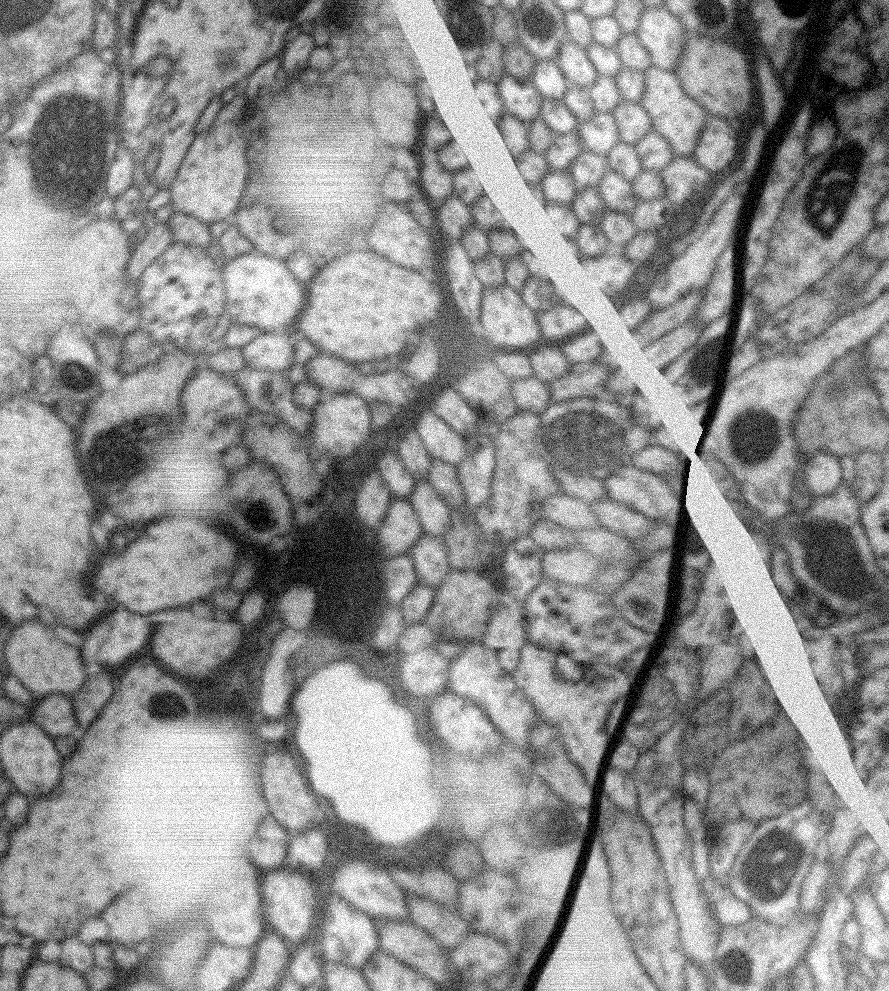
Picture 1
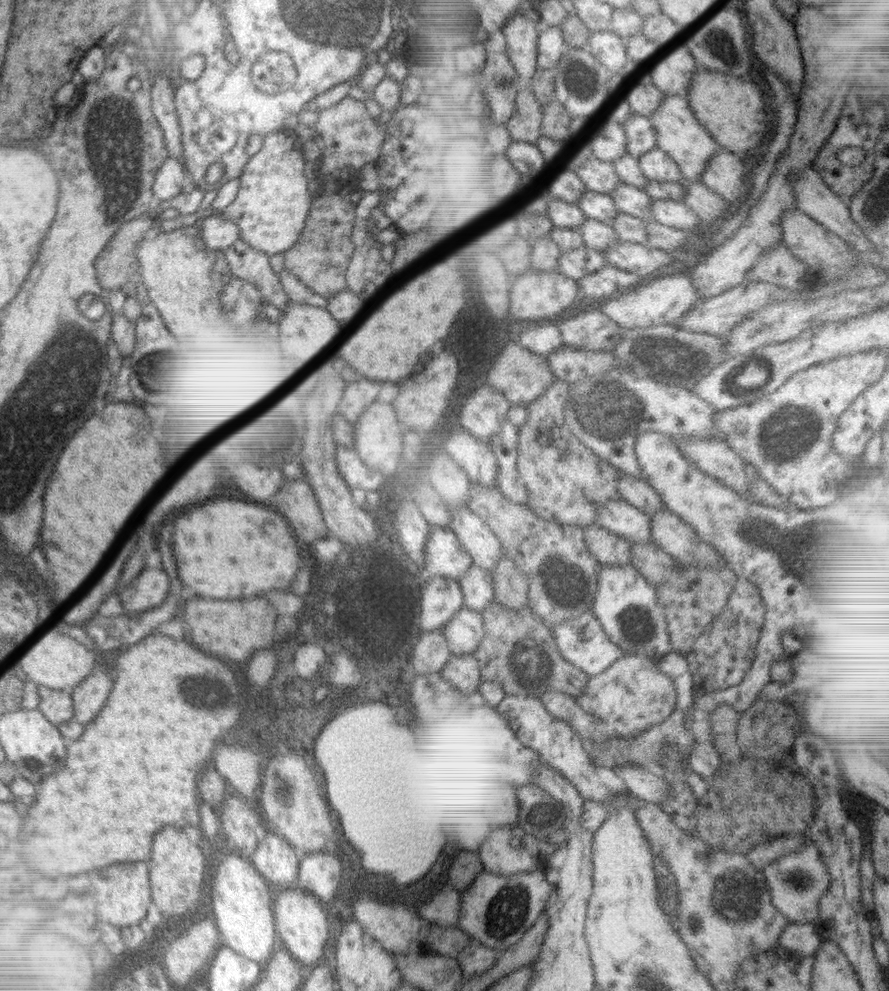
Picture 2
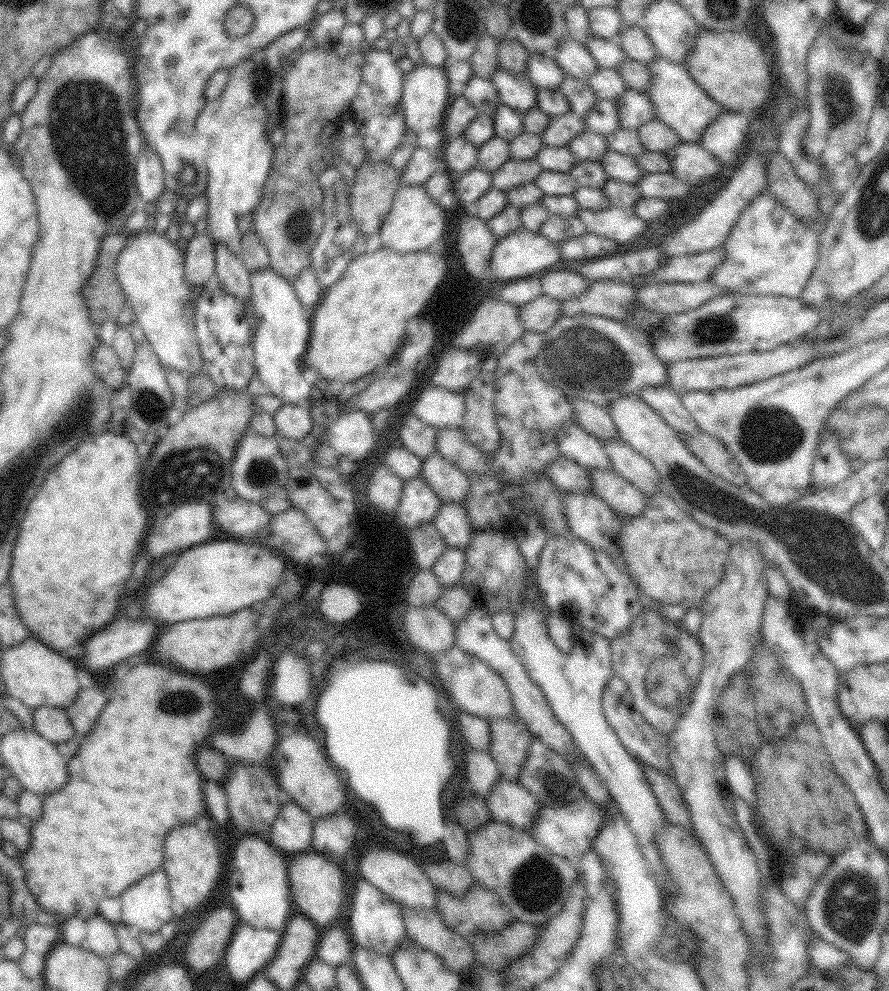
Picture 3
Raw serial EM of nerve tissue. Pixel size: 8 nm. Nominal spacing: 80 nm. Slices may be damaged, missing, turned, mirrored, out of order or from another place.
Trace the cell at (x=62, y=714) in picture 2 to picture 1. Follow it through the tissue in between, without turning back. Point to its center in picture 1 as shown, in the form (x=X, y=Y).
(x=56, y=716)

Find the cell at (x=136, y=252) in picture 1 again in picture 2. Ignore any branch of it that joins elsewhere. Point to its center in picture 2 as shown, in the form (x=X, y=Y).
(x=219, y=234)

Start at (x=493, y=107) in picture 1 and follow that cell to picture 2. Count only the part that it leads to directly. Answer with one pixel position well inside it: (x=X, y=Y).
(x=526, y=159)

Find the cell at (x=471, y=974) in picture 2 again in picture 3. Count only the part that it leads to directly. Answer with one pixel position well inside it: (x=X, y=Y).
(x=483, y=910)

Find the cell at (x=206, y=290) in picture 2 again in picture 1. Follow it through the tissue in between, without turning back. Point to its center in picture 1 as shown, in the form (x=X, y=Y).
(x=94, y=260)

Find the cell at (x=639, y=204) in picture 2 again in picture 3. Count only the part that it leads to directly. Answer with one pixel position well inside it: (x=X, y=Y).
(x=620, y=166)

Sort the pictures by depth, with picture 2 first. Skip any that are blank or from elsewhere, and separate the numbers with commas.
2, 3, 1

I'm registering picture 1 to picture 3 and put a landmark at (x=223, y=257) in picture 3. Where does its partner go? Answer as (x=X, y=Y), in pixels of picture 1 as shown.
(x=191, y=228)

